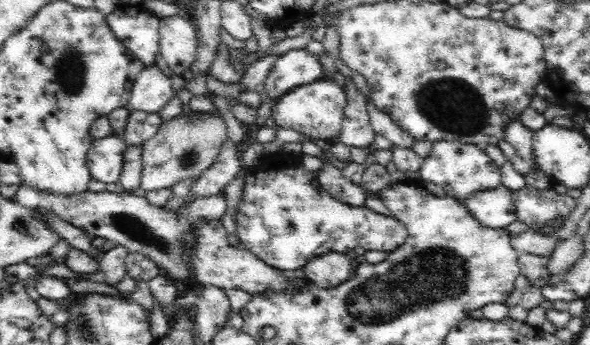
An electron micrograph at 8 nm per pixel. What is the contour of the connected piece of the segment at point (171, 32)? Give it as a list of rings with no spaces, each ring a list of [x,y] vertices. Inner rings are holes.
[[[168,17],[160,20],[159,52],[174,73],[182,75],[195,60],[197,31],[192,20]]]

